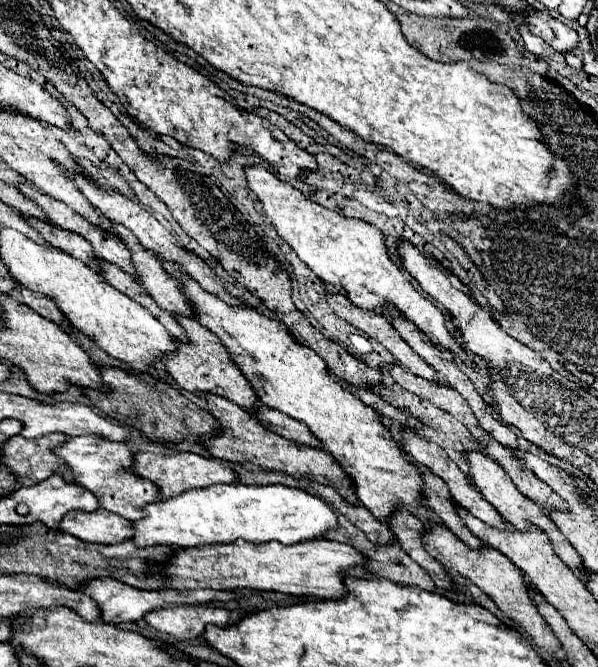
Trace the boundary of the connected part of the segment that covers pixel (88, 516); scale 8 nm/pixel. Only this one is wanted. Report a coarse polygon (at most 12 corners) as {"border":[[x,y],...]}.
{"border":[[69,512],[59,532],[83,542],[129,540],[131,522],[103,512]]}

